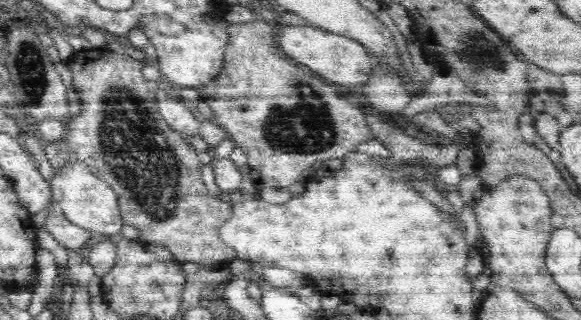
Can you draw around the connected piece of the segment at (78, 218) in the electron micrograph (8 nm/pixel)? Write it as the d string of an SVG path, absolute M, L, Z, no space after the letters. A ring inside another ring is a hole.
M68 162L68 164L72 166L66 166L52 180L50 188L54 192L53 200L58 202L65 217L76 226L116 238L125 225L120 214L118 195L108 183L91 171L89 164L85 162Z

